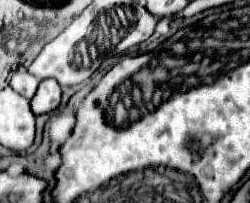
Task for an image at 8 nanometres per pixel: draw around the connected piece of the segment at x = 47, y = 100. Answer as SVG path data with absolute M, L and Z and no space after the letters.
M43 80L31 98L31 110L35 116L53 112L61 102L61 88L55 80Z

